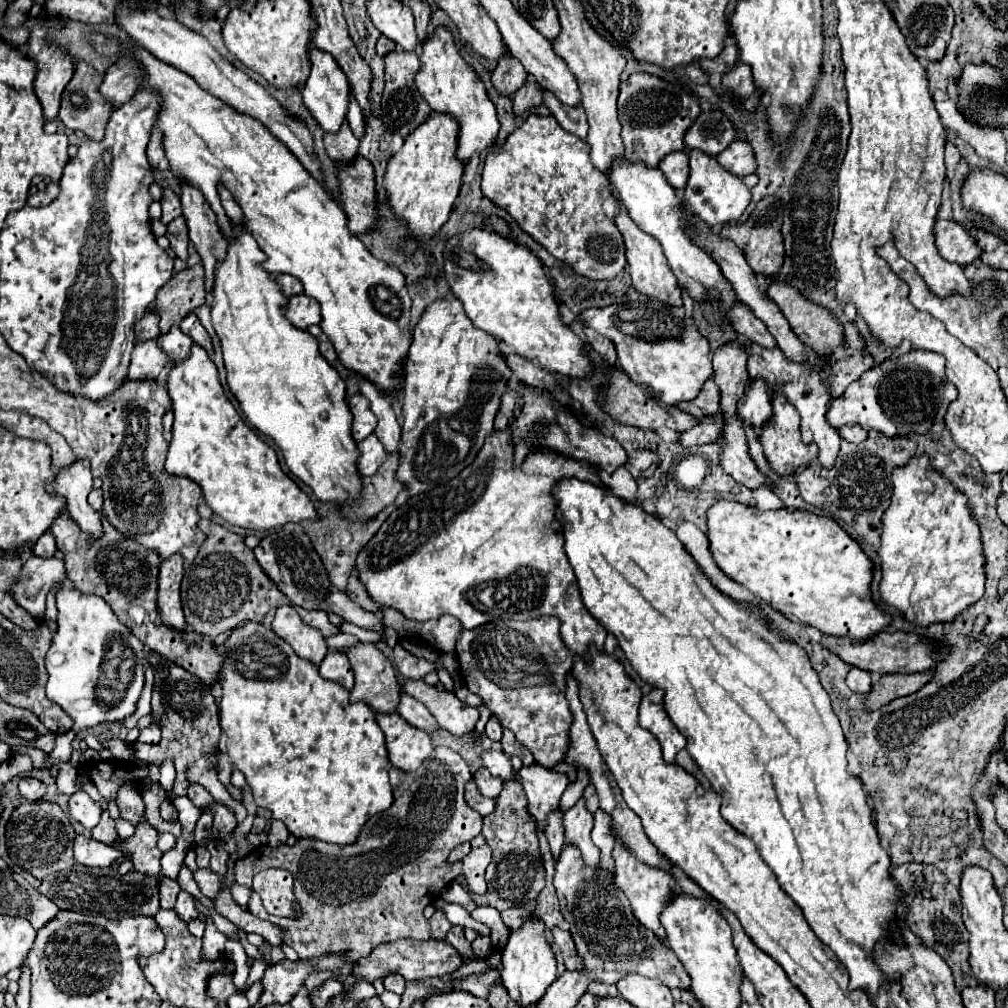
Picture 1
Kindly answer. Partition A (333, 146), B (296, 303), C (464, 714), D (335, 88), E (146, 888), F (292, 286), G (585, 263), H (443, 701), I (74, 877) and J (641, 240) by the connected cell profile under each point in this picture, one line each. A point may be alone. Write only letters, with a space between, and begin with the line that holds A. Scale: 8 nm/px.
A
B
C H
D
E I
F
G
J

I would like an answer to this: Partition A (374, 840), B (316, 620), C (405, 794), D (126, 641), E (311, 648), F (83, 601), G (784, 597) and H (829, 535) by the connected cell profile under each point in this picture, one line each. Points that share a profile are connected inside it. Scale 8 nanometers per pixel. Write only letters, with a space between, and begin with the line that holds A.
A C
B
D F
E
G H

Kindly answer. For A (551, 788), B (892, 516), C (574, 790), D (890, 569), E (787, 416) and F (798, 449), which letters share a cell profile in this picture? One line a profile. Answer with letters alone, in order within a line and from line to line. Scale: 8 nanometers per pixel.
A
B D
C
E F

